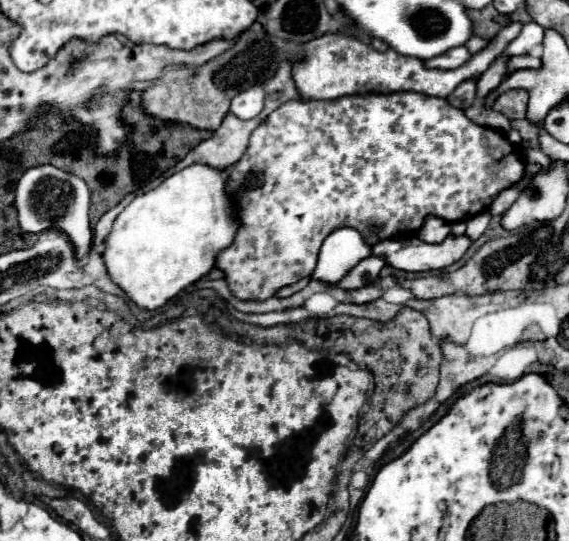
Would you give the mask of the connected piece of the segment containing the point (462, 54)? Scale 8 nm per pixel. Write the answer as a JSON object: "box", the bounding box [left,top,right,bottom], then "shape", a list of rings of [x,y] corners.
{"box":[425,46,471,70],"shape":[[[459,46],[457,50],[447,50],[445,54],[427,60],[425,66],[433,66],[433,68],[441,68],[441,70],[453,70],[453,68],[467,64],[469,60],[471,60],[469,50],[465,46]]]}

